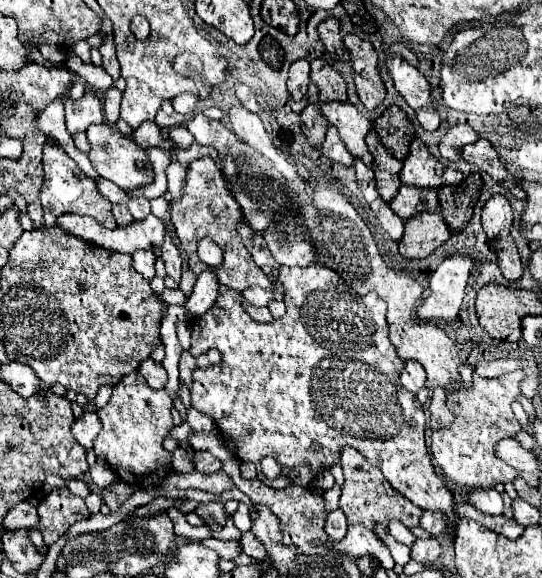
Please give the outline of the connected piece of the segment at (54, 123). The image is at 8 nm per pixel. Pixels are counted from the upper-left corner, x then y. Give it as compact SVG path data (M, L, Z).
M57 98L53 100L51 104L47 104L43 110L39 110L35 114L35 126L37 130L41 130L43 134L49 134L49 136L55 136L57 140L61 140L61 146L67 150L67 154L77 162L77 166L87 174L91 176L93 180L99 180L99 174L95 172L95 168L91 166L91 160L87 158L87 154L79 152L73 144L73 138L71 134L67 132L65 128L65 116L63 116L63 100Z

